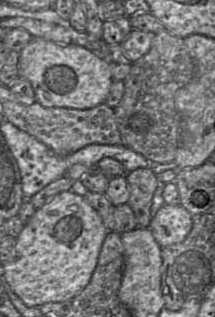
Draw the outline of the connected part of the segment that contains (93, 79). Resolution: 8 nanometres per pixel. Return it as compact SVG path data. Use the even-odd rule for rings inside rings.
M32 38L20 51L18 73L31 83L36 101L44 107L92 109L105 103L113 82L107 63L90 50L43 38Z

